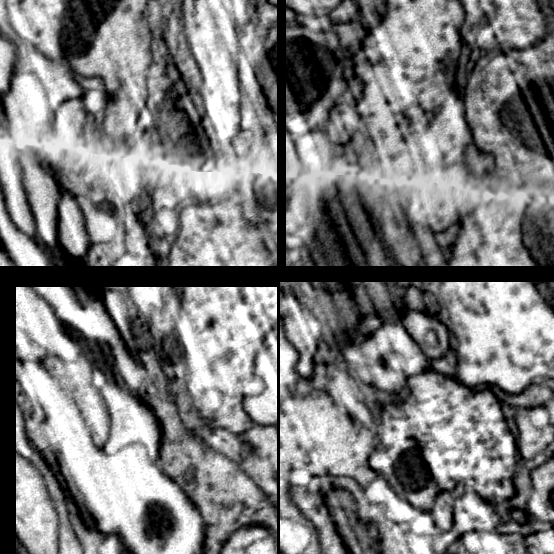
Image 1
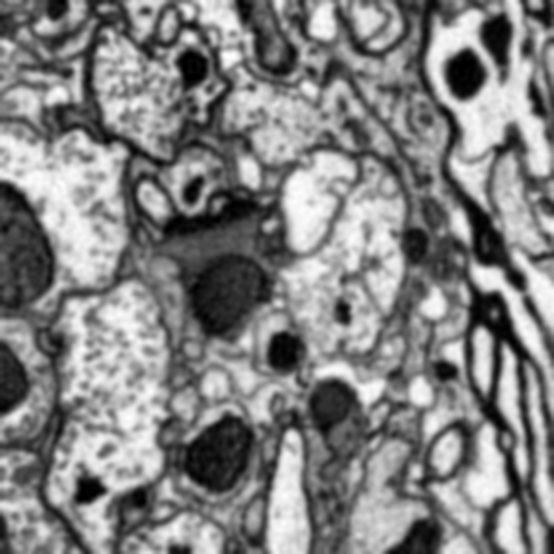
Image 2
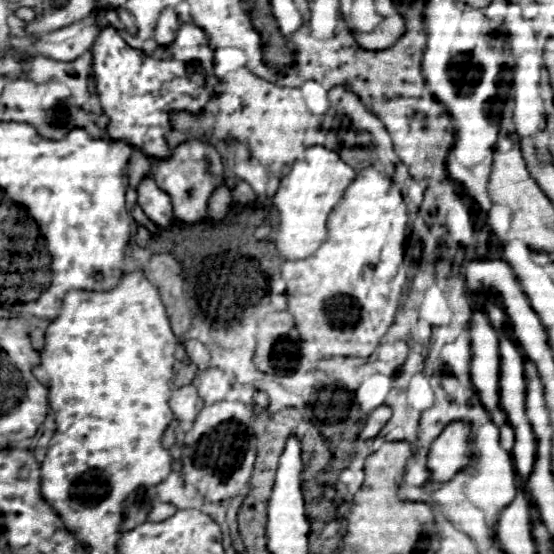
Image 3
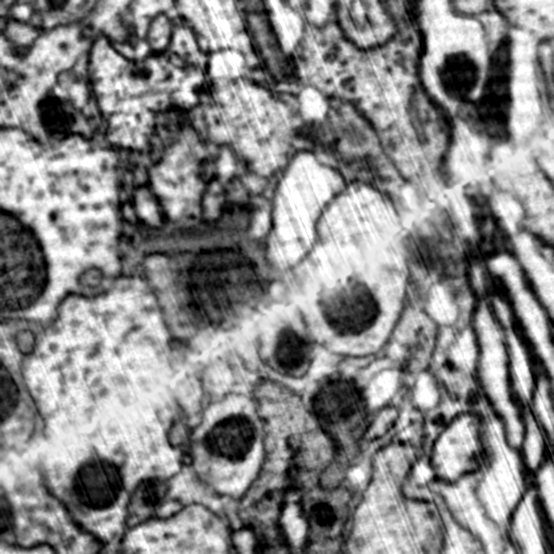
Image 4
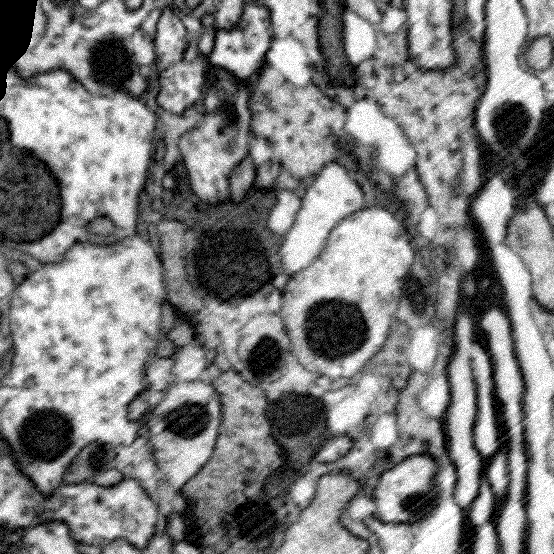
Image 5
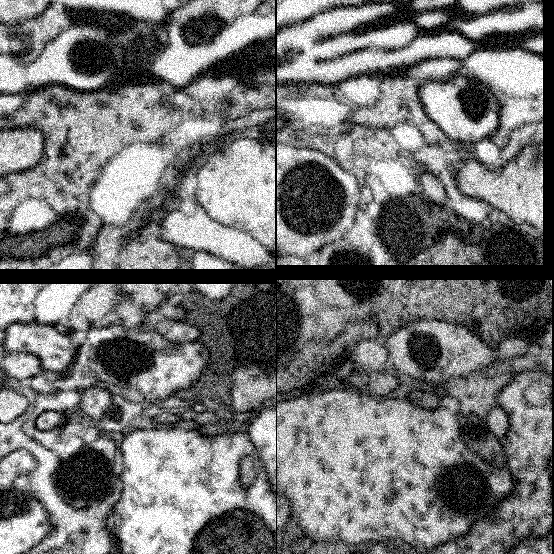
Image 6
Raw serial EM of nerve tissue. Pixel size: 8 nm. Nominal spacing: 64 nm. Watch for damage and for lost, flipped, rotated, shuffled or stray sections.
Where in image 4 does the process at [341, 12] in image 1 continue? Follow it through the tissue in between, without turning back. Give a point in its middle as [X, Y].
[169, 508]

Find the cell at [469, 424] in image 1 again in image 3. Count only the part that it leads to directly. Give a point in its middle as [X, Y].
[137, 91]

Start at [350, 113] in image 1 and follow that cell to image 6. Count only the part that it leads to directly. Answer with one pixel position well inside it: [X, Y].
[380, 384]

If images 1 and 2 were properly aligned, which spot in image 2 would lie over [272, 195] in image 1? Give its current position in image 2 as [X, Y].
[279, 347]

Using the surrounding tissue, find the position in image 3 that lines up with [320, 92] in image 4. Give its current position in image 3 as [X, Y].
[326, 88]

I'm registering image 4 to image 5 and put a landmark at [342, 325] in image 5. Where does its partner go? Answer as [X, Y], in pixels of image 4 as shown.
[357, 302]

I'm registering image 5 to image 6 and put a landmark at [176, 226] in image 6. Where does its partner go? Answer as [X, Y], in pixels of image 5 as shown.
[332, 185]

